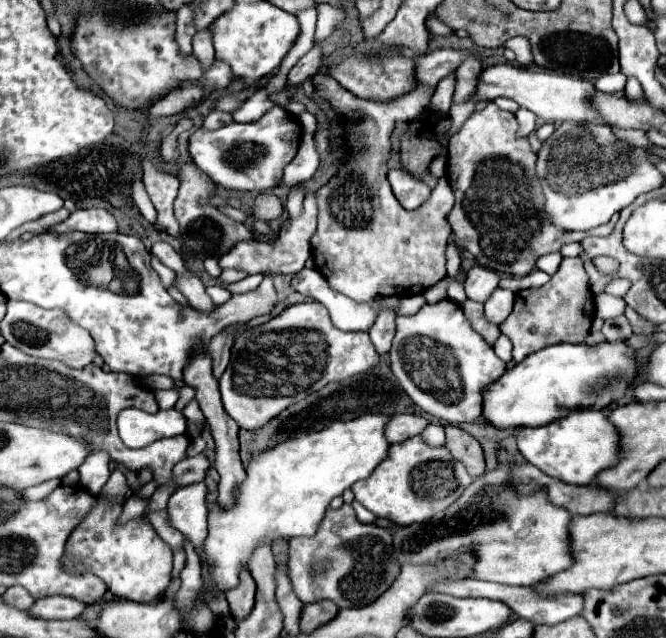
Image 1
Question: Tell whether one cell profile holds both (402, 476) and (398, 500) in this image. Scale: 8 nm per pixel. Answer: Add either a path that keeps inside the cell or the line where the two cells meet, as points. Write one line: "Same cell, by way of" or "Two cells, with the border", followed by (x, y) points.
Same cell, by way of (398, 488)

